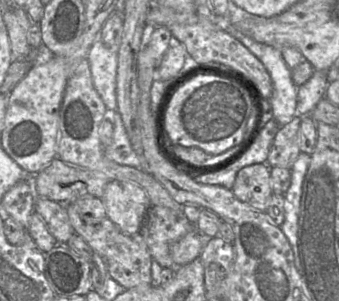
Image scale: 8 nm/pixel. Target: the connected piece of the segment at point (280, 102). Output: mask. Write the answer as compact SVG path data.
M219 18L217 25L230 33L234 38L246 46L265 66L273 85L273 92L269 98L273 119L279 127L289 123L297 114L298 86L293 83L292 69L285 63L279 48L257 42L237 30L227 18Z

